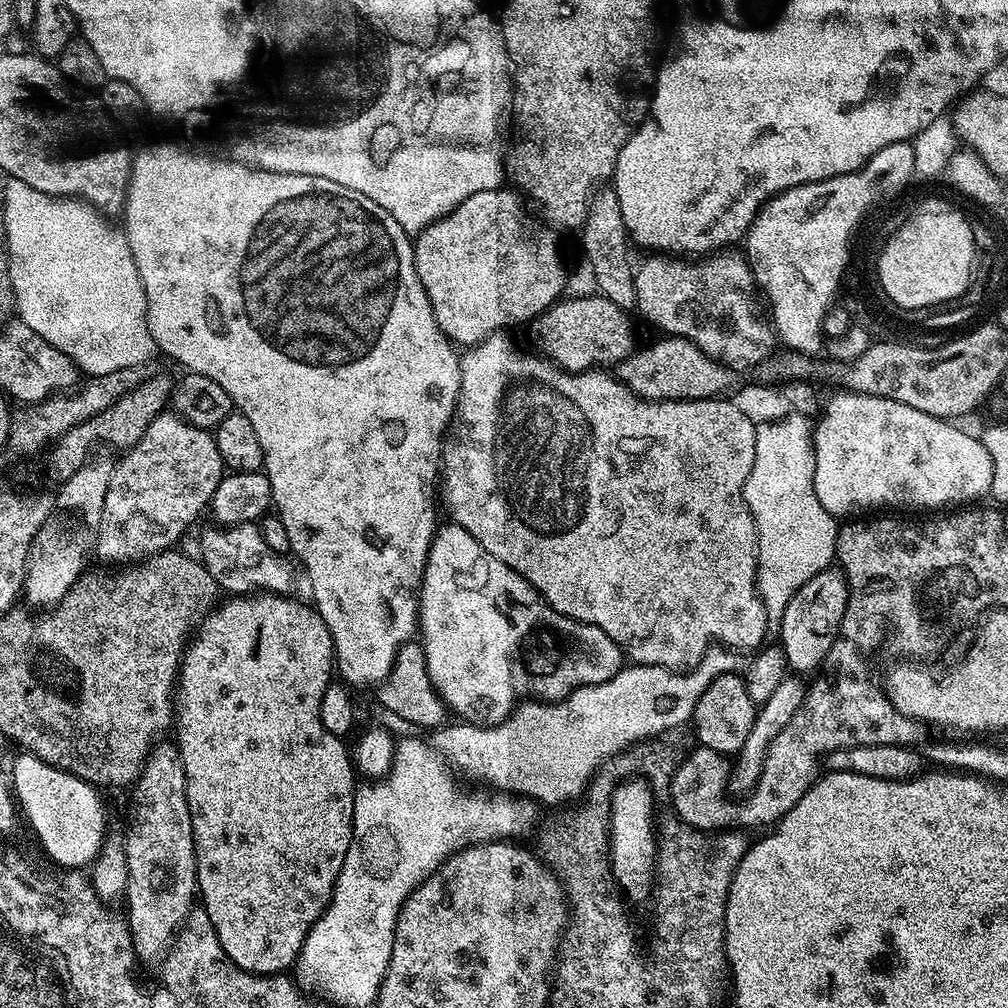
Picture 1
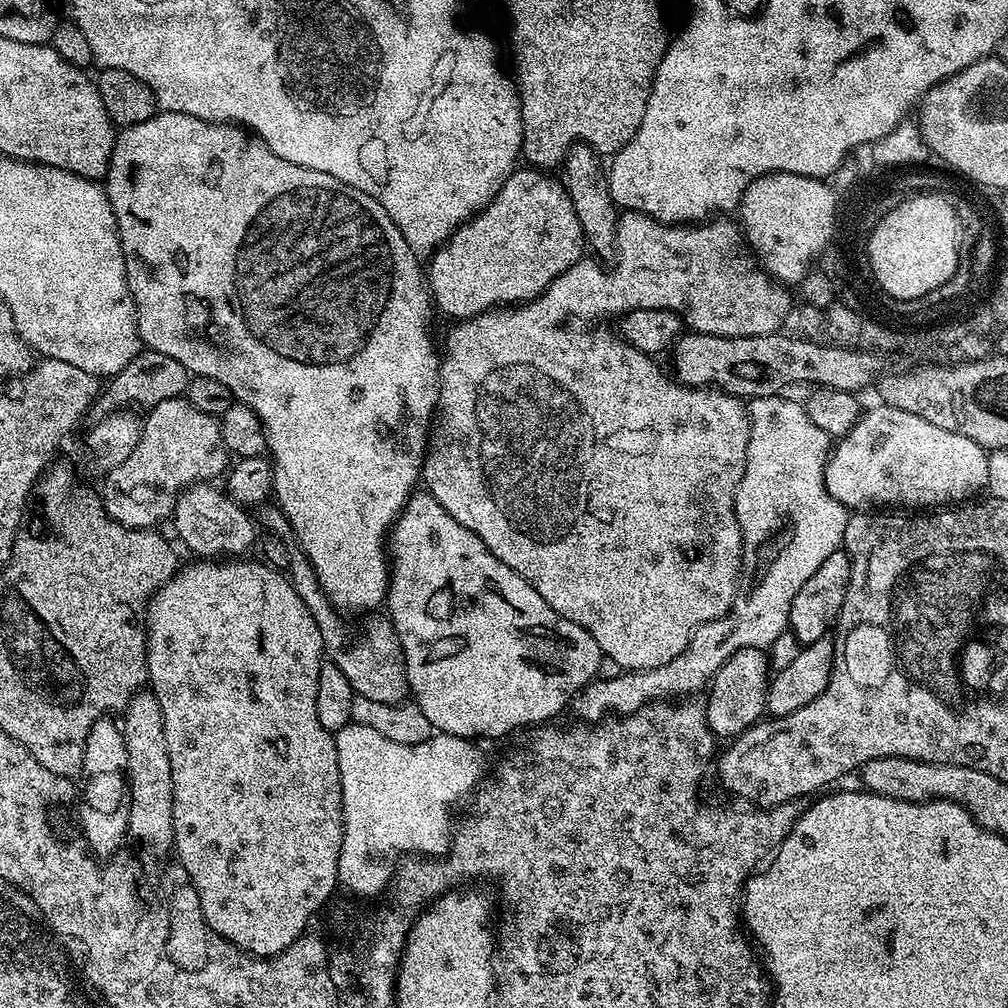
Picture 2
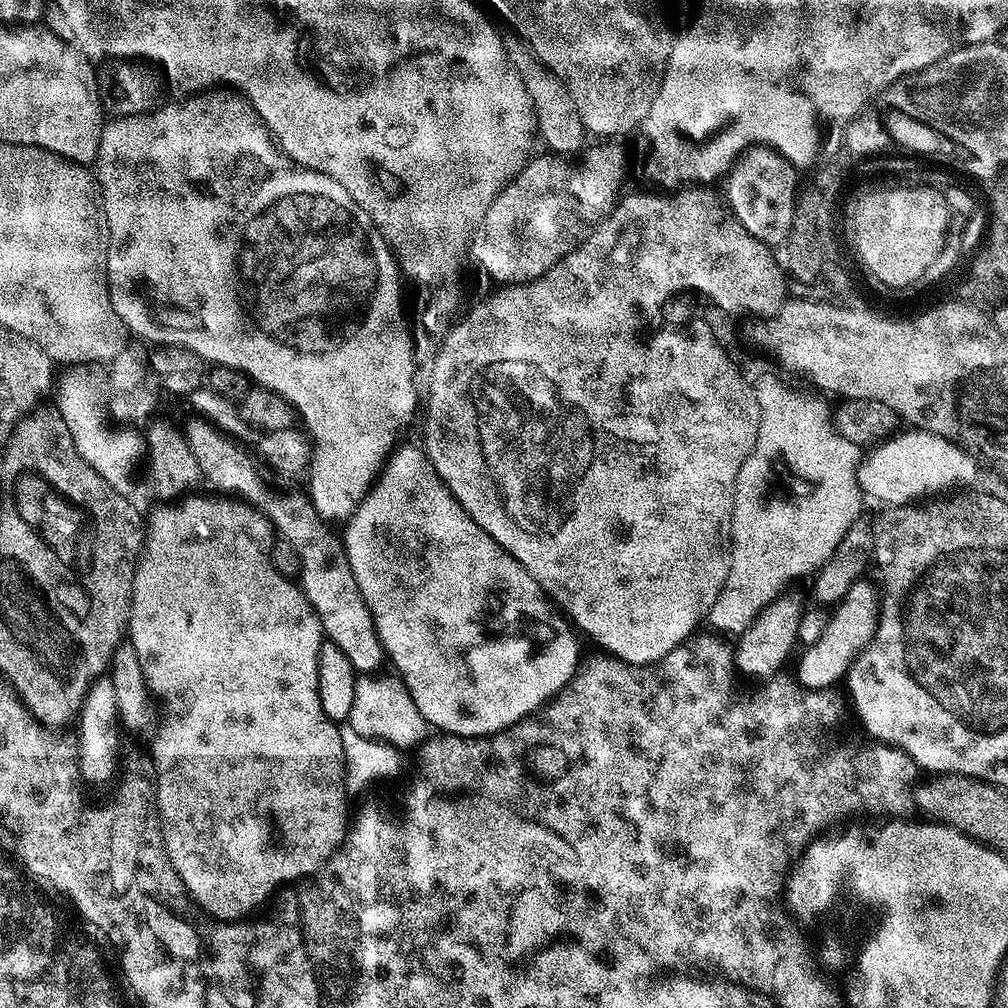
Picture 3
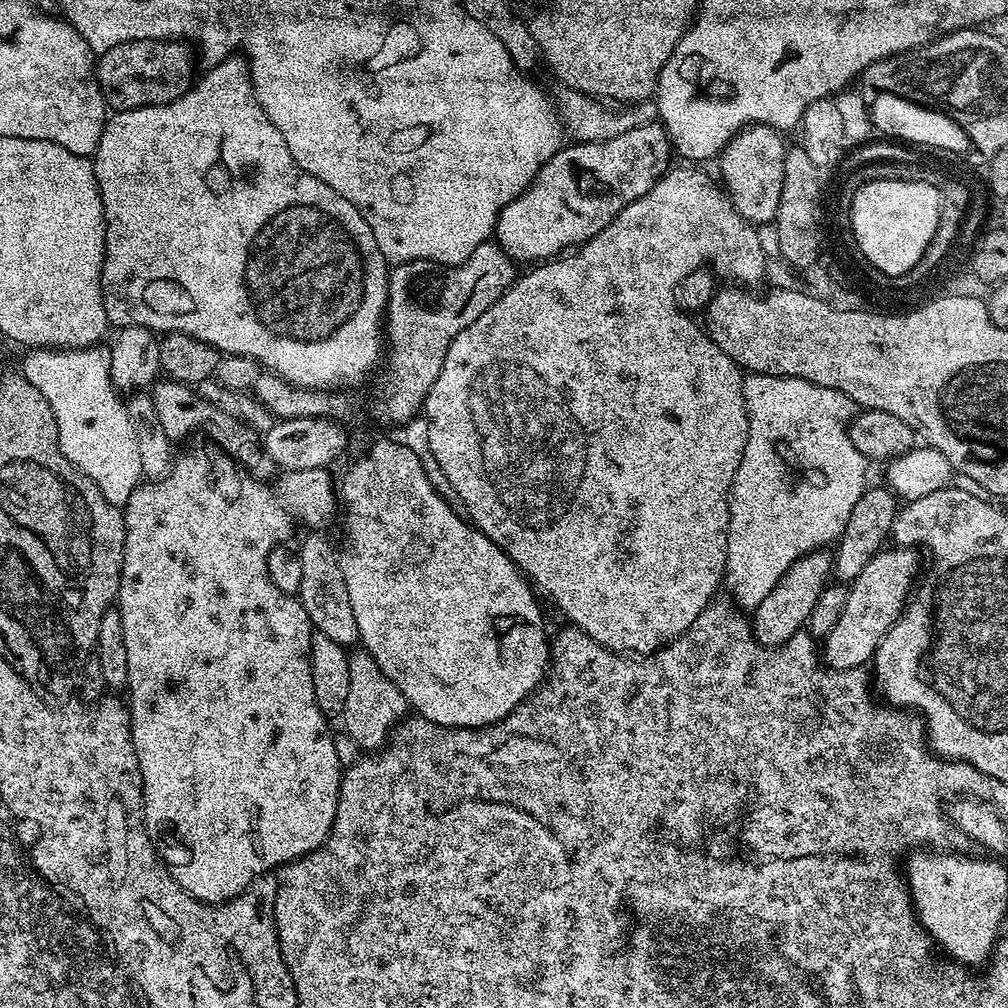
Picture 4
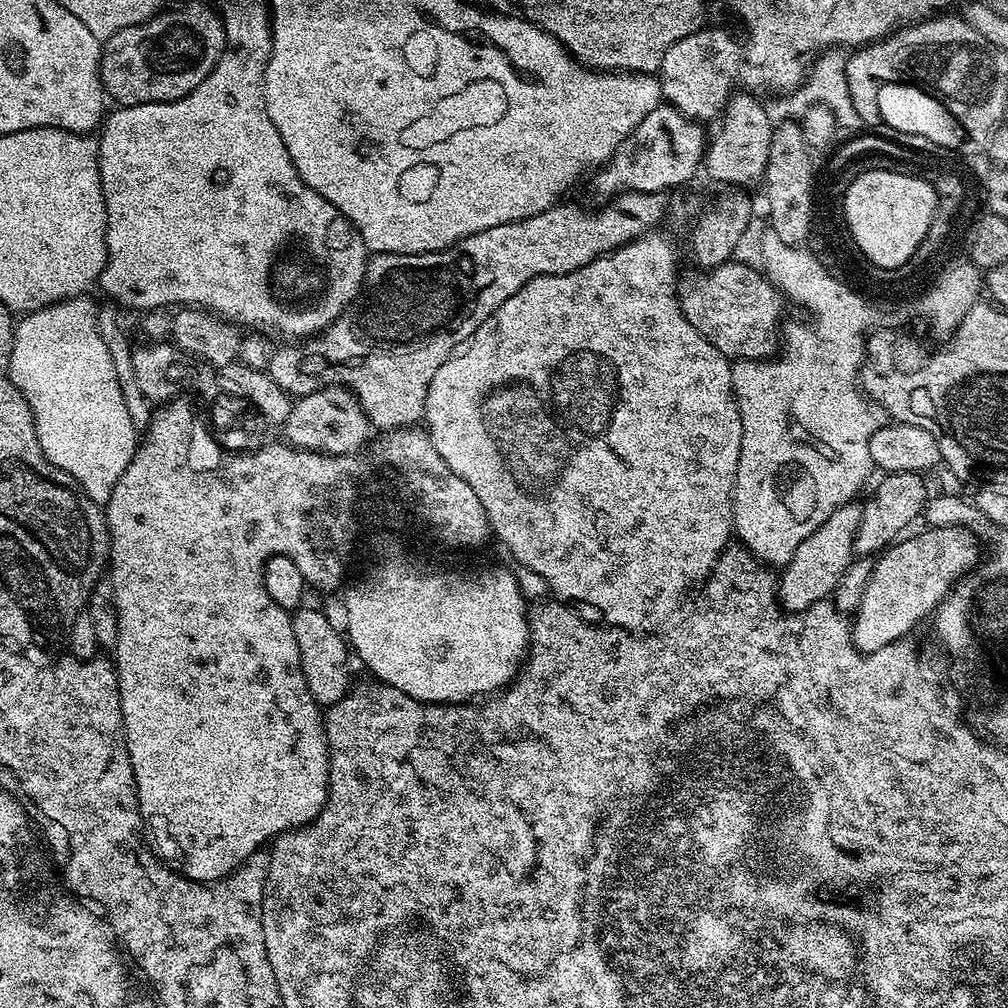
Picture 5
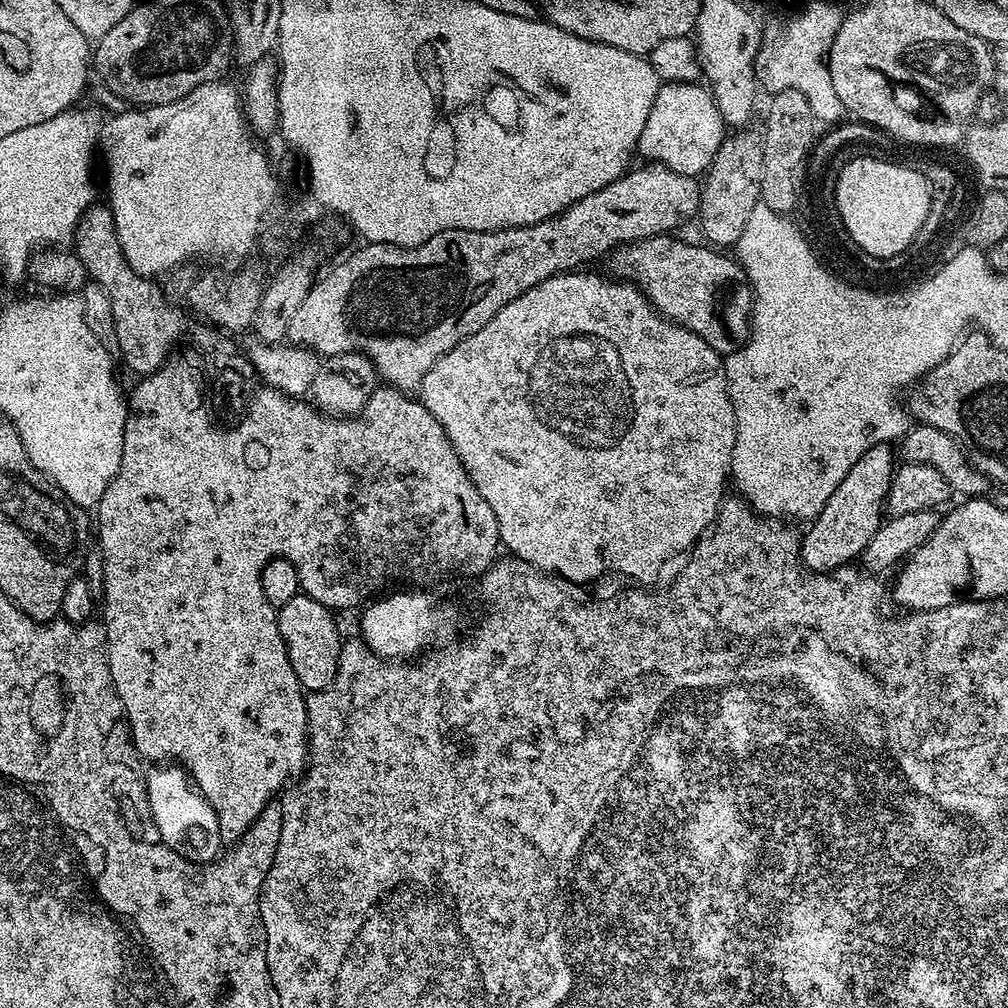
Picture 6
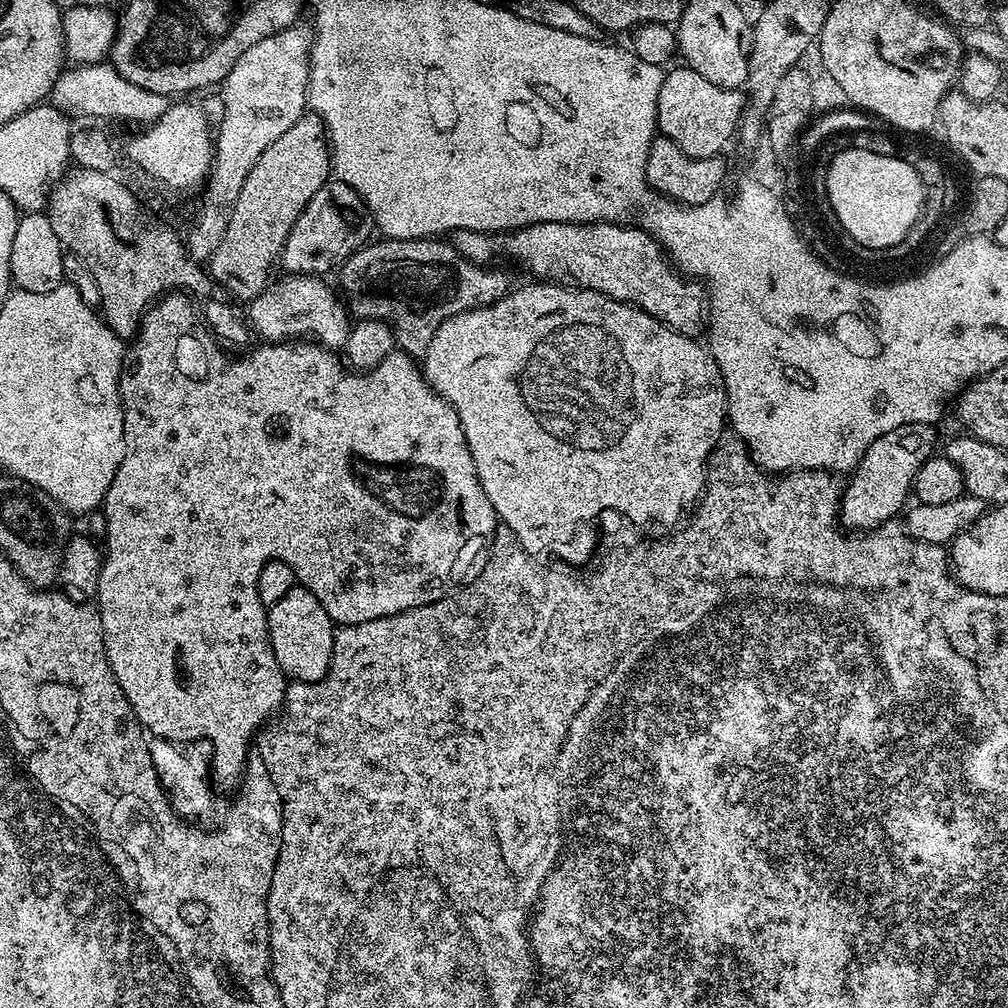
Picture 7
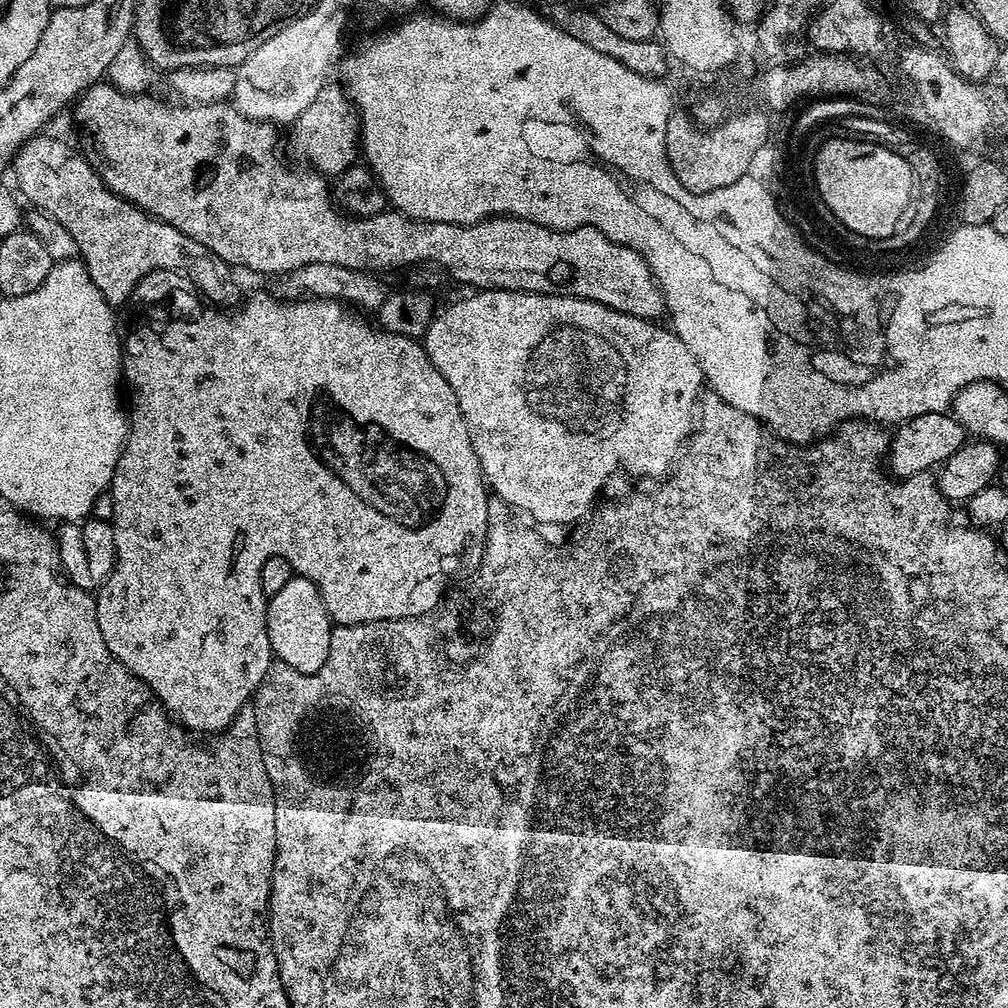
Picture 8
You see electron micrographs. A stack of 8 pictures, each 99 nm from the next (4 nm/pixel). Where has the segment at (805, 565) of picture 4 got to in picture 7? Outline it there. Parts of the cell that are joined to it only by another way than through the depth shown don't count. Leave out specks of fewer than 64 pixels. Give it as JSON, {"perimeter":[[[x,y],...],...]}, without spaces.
{"perimeter":[[[907,424],[870,442],[870,446],[850,473],[852,481],[845,483],[842,488],[840,522],[845,529],[882,528],[905,511],[918,470],[937,451],[936,430],[930,424]]]}

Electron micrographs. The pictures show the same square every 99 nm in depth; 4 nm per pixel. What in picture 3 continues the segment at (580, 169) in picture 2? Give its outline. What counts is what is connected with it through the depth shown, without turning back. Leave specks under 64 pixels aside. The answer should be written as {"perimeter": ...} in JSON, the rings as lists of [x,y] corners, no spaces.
{"perimeter":[[[515,34],[503,37],[504,49],[508,60],[514,66],[514,70],[522,78],[526,86],[526,94],[530,94],[532,111],[536,118],[536,132],[544,139],[544,144],[549,153],[572,158],[575,152],[583,153],[586,148],[584,139],[589,139],[590,134],[584,129],[582,118],[578,114],[576,100],[570,94],[570,90],[559,80],[536,55],[528,48],[528,45]]]}

